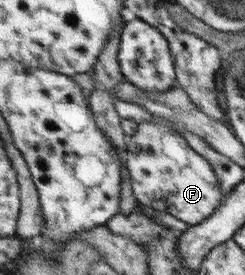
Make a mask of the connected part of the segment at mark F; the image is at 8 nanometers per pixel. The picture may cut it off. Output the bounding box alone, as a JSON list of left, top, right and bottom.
[124,123,221,226]

